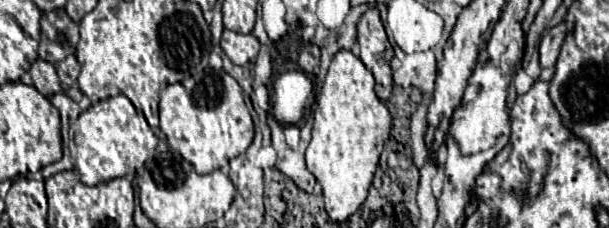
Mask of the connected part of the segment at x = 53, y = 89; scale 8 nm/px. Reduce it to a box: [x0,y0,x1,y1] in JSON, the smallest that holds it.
[22,60,62,98]

